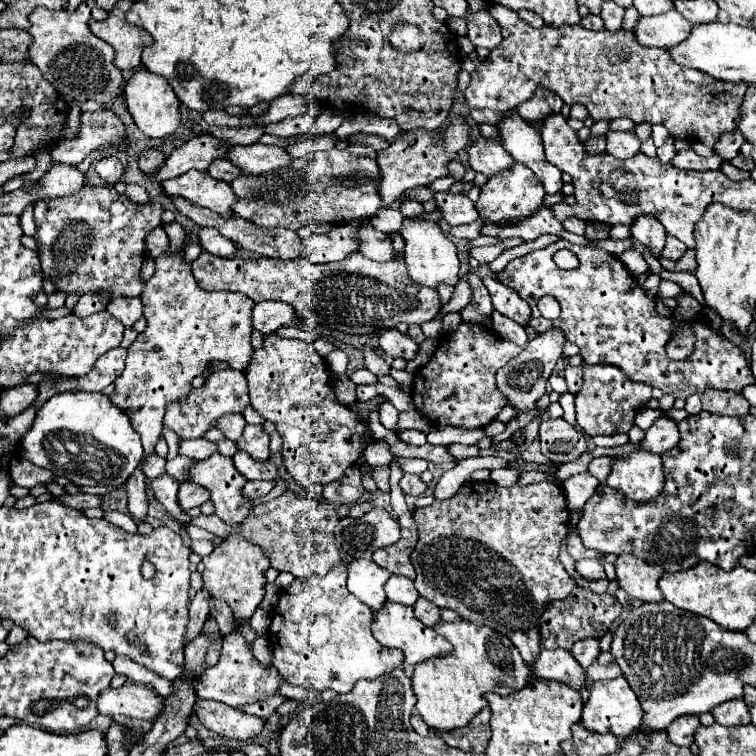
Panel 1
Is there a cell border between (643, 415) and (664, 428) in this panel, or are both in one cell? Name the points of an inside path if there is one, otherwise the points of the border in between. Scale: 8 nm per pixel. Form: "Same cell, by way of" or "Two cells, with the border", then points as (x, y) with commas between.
Two cells, with the border (646, 432), (646, 430), (649, 429), (649, 427), (651, 427), (651, 425), (653, 425), (653, 423), (657, 419), (659, 419), (659, 417), (665, 416)

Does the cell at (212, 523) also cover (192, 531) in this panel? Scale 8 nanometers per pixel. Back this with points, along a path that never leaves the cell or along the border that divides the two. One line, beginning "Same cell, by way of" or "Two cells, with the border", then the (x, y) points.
Two cells, with the border (190, 524), (196, 525), (197, 527), (202, 527), (203, 529), (206, 529), (209, 533), (212, 533), (214, 536), (222, 538)

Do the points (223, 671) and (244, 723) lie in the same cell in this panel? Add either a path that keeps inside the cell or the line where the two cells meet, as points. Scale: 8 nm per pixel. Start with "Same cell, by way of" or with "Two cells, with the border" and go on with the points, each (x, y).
Two cells, with the border (198, 698), (221, 701), (221, 703), (226, 703), (231, 707), (239, 708)

